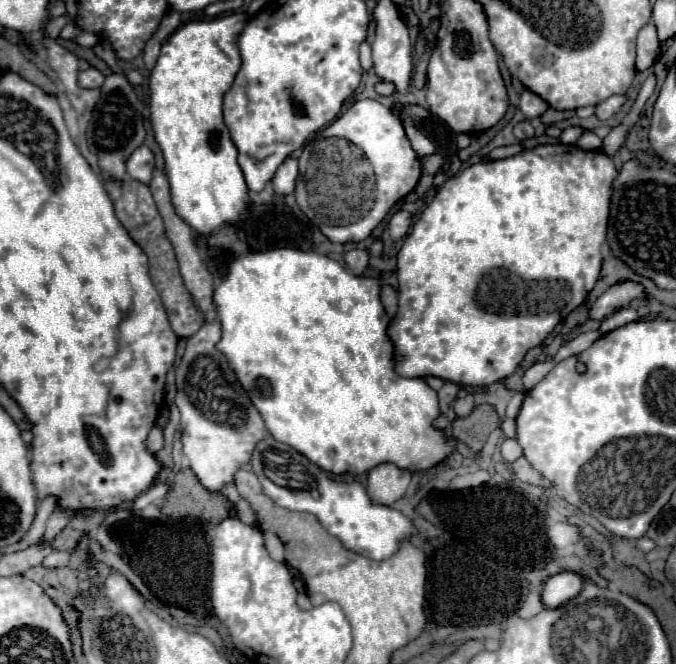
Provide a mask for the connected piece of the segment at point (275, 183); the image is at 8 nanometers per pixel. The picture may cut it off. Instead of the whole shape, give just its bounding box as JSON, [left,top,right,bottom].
[272,157,298,195]

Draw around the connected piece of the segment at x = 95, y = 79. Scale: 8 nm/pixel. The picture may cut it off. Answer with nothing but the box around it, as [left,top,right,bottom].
[78,67,104,89]

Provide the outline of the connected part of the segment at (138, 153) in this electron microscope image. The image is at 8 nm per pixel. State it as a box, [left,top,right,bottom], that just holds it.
[126,145,156,185]

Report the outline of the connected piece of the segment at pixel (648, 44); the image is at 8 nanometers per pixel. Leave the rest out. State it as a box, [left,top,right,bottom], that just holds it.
[636,23,660,71]

